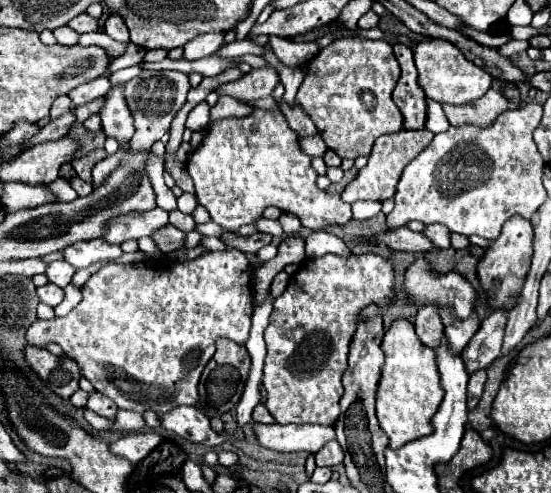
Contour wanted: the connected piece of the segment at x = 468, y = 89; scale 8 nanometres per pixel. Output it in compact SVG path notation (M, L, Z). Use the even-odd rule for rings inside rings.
M429 39L421 41L415 49L415 65L419 71L419 85L423 87L425 95L435 99L437 103L451 103L451 105L461 105L479 99L489 87L491 87L491 77L473 65L465 55L453 45L451 41L445 39Z

